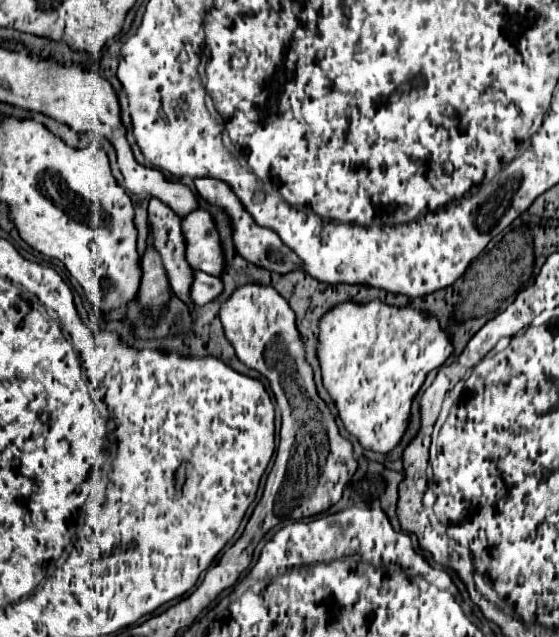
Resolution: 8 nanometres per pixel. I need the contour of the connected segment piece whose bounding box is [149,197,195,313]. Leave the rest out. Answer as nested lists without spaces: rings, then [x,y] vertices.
[[[153,197],[149,201],[149,225],[153,225],[155,229],[155,247],[163,257],[163,265],[169,273],[171,287],[175,295],[193,313],[195,303],[189,297],[193,285],[193,269],[185,259],[185,237],[181,231],[181,217],[171,207]]]

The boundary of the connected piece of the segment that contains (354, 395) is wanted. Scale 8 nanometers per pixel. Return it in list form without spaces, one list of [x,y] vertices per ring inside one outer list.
[[[371,301],[365,305],[341,303],[333,311],[329,311],[319,323],[317,353],[321,361],[323,383],[335,399],[343,425],[361,441],[365,449],[379,453],[389,453],[401,441],[407,429],[409,409],[415,393],[421,389],[427,373],[441,367],[451,351],[453,347],[449,343],[449,337],[435,319],[421,315],[421,311],[417,309],[389,307],[381,301]]]

